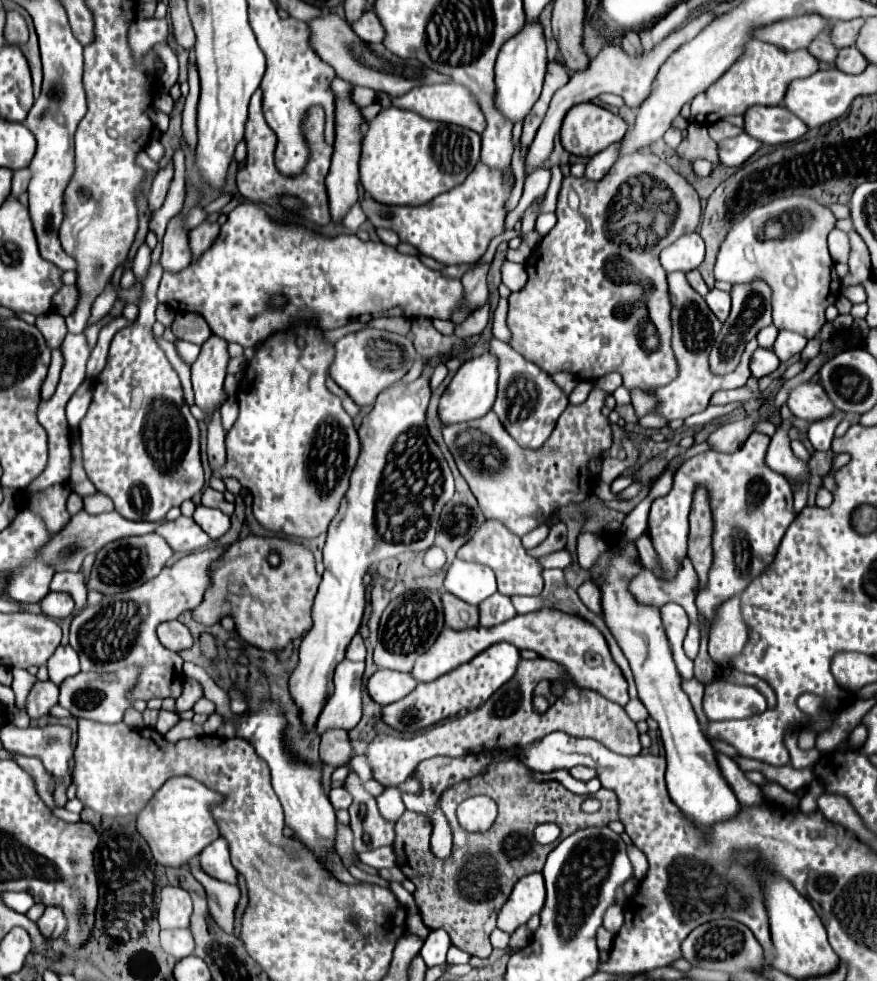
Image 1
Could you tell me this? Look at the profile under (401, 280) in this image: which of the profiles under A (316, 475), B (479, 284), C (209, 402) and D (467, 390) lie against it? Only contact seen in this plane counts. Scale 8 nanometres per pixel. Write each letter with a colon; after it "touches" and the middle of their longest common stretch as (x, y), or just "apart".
A: touches (292, 324)
B: touches (464, 292)
C: touches (221, 338)
D: apart

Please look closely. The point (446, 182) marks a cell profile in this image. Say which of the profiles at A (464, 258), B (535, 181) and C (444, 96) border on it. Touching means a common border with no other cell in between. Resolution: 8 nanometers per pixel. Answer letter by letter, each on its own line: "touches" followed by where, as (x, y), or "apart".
A: touches (425, 203)
B: apart
C: touches (436, 120)

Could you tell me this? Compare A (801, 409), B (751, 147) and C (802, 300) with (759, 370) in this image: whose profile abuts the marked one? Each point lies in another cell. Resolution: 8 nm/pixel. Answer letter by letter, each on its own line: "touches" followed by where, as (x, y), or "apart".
A: apart
B: apart
C: apart

